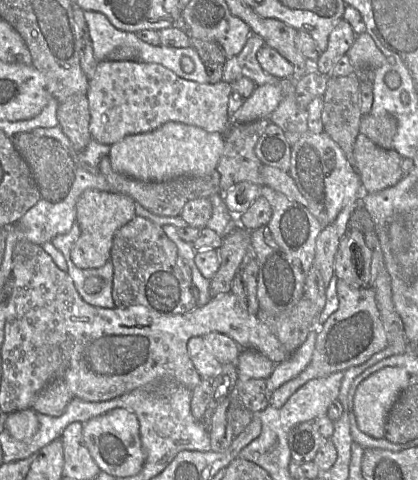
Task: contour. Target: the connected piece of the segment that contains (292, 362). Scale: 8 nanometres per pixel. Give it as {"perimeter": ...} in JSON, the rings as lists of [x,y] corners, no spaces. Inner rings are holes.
{"perimeter":[[[313,330],[306,341],[291,356],[275,365],[272,374],[266,379],[269,392],[274,392],[281,385],[298,376],[311,361],[317,339],[317,331]]]}

